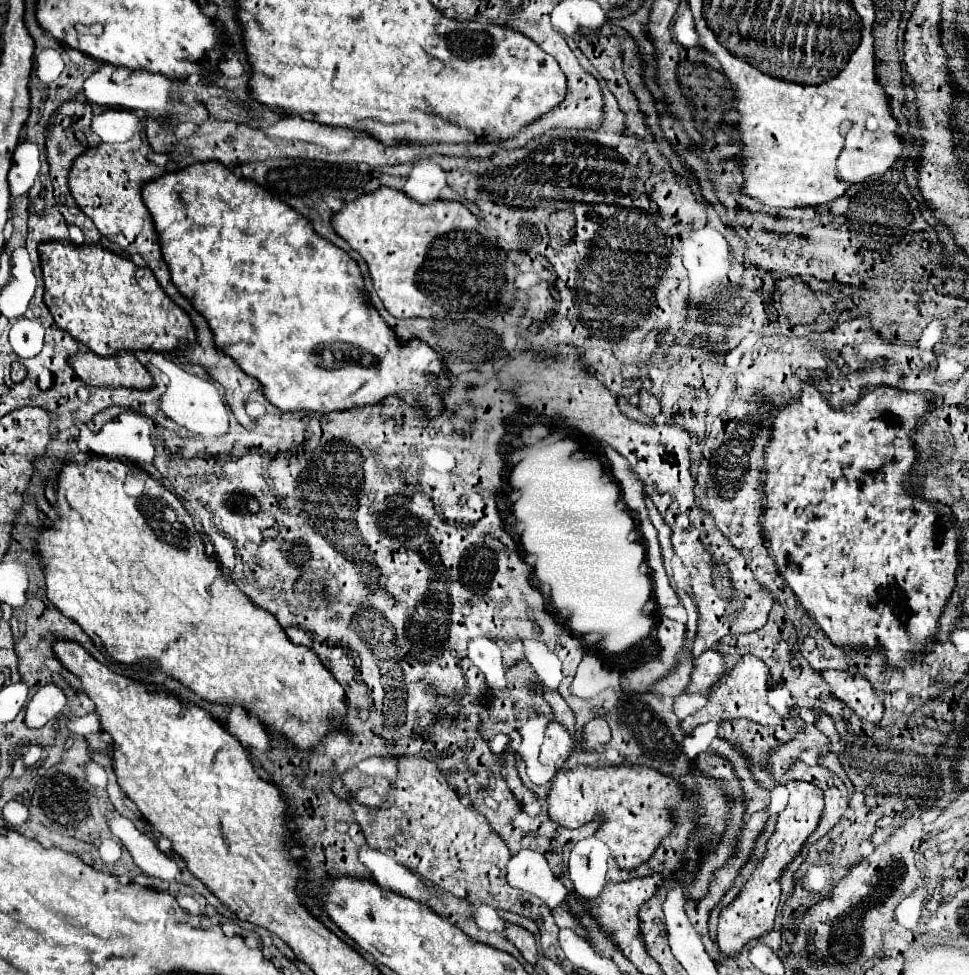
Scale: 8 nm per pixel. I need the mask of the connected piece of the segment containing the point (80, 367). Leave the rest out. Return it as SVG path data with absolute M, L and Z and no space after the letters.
M78 350L68 356L72 370L90 386L152 386L150 372L134 358L132 352L118 352L112 358L100 358L90 350Z

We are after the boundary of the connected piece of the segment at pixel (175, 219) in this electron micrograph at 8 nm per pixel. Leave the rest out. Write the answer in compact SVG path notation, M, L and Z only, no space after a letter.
M202 162L202 164L192 164L186 166L184 170L178 172L168 172L152 182L146 182L142 188L142 202L148 208L156 234L158 234L158 244L162 250L162 258L168 264L170 276L174 286L184 298L190 298L190 304L196 306L196 312L200 312L214 336L214 344L218 350L222 350L226 356L230 356L248 376L256 378L262 384L262 392L270 404L274 404L280 410L294 412L294 410L304 410L304 412L336 412L336 410L346 410L352 406L366 406L366 404L378 404L390 394L400 396L406 400L410 406L416 402L416 406L424 406L428 414L438 414L440 412L440 402L436 402L436 386L450 386L448 380L442 378L442 358L438 358L438 352L434 352L426 342L422 340L410 340L406 346L402 346L394 332L388 328L388 324L380 318L378 310L370 306L370 302L364 298L360 290L356 290L356 278L362 278L358 264L340 248L332 246L328 240L320 238L314 230L312 224L292 210L286 202L280 202L278 198L270 196L264 188L256 186L256 182L238 178L230 168L224 168L220 162Z

